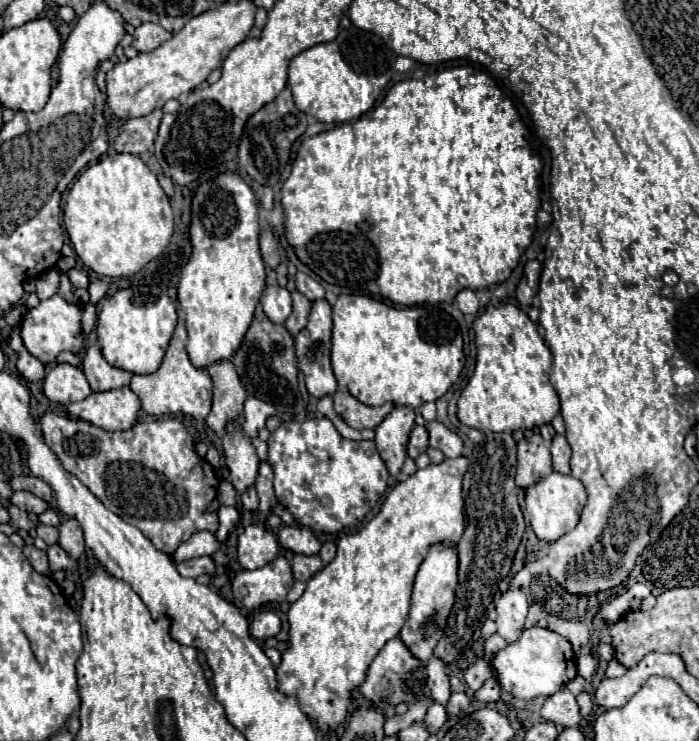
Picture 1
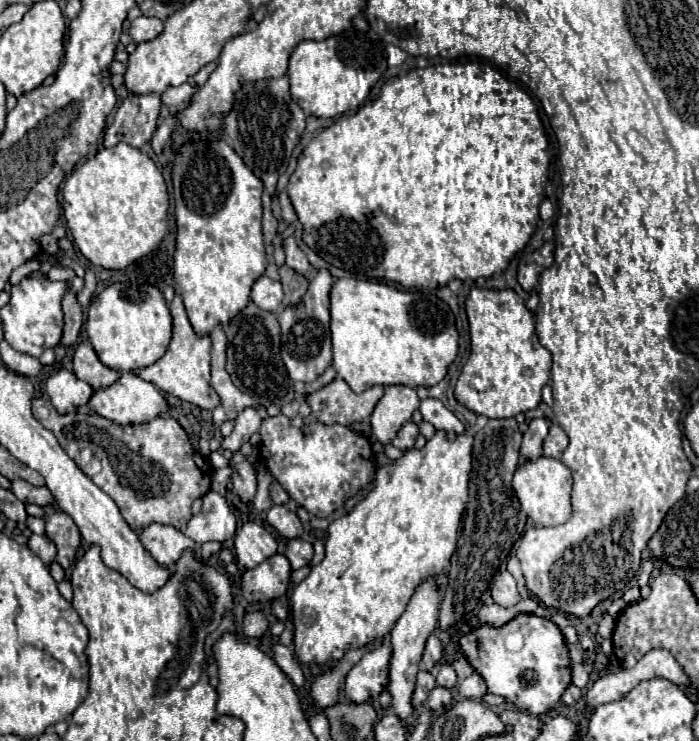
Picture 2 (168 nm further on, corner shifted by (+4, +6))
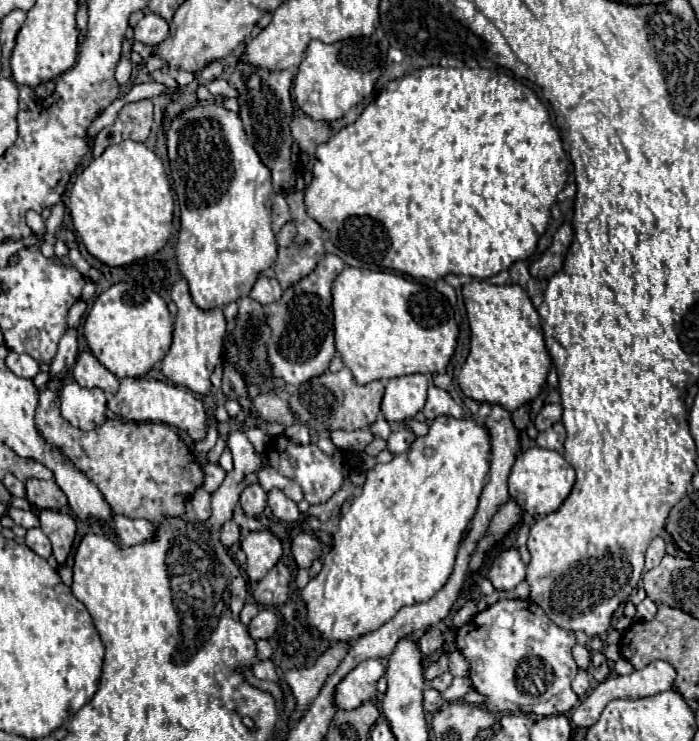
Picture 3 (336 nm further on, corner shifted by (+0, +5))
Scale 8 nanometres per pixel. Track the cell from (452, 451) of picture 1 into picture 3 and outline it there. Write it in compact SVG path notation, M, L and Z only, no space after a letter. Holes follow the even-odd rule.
M430 386L428 388L428 400L426 400L426 406L424 406L422 414L428 420L434 420L438 416L466 418L464 410L450 398L450 394L446 390L442 390L442 388L436 388L436 386Z

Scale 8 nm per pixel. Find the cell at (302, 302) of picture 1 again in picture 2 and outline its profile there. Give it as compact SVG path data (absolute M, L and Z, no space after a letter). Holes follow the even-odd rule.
M282 265L278 269L280 273L280 283L284 287L284 305L296 305L304 291L308 289L308 279L296 271L292 271L288 265Z

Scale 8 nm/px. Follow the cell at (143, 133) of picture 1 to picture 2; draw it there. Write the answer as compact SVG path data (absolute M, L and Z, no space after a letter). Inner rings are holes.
M128 95L118 107L112 125L104 131L102 145L114 147L124 141L132 147L142 147L158 127L160 95Z

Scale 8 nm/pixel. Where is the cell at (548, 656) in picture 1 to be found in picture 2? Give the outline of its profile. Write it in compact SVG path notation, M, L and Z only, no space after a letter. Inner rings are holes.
M520 613L500 627L484 623L462 635L458 643L470 665L486 681L488 693L500 695L520 711L532 715L544 715L562 703L562 695L570 685L570 661L564 637L550 619Z

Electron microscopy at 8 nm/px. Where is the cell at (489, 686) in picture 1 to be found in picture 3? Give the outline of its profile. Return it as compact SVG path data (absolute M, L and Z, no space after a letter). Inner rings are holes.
M454 678L452 686L450 686L448 690L444 690L442 696L444 696L444 700L448 700L448 702L458 702L458 700L462 700L470 690L472 690L472 680L470 680L470 678Z

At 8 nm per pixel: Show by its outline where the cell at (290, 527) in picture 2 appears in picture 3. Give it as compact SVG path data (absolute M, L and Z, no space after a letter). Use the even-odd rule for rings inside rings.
M280 490L268 492L268 506L272 508L272 514L282 522L296 522L300 516L296 502L286 498Z

